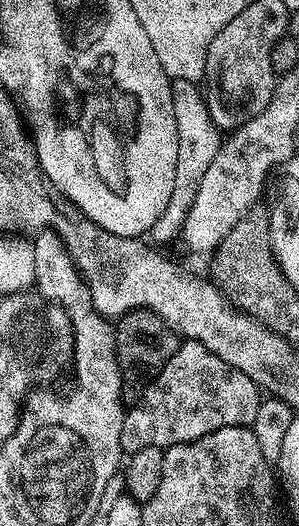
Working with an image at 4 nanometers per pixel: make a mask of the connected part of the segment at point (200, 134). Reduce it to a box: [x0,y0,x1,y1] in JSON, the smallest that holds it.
[149,79,221,245]

